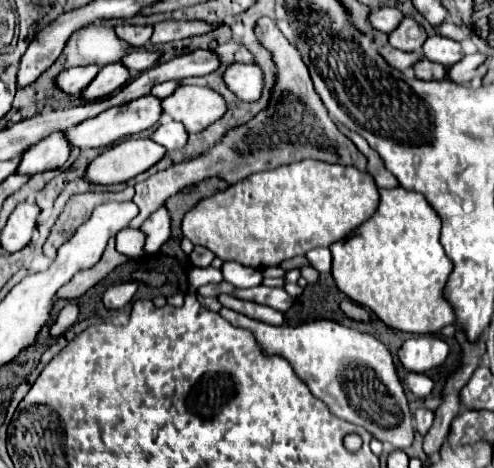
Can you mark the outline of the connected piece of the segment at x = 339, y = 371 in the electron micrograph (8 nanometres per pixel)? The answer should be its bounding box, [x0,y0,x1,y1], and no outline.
[219,308,413,450]

